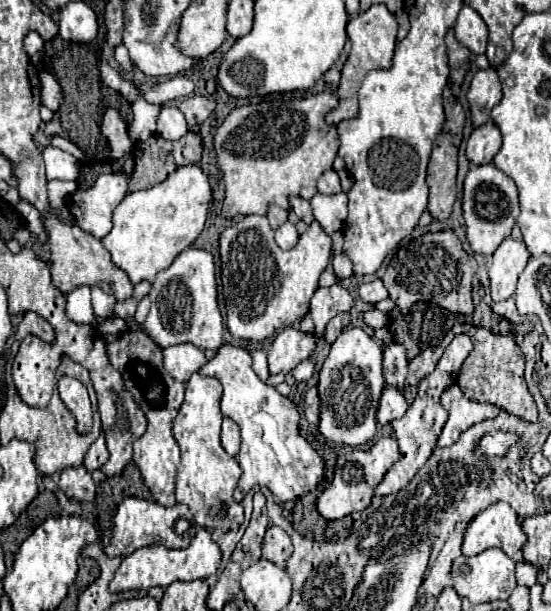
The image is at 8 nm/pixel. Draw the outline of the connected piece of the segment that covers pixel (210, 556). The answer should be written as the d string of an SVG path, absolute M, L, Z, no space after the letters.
M202 527L192 543L186 549L168 549L166 545L146 545L130 553L128 557L122 559L120 569L116 571L110 591L130 591L130 589L150 589L154 585L168 587L174 581L194 581L194 579L206 579L214 575L220 567L222 551L218 543L212 539L210 529Z

